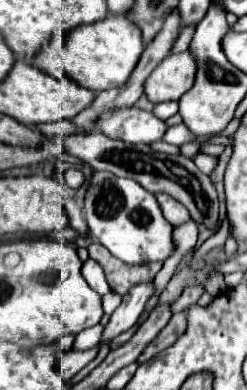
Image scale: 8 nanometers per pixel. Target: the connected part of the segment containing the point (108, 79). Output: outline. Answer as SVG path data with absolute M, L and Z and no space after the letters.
M107 16L103 22L93 22L71 30L67 38L55 36L55 40L49 42L31 60L31 64L47 70L55 78L67 76L93 92L103 92L127 84L127 78L135 70L143 50L143 34L133 22L123 16Z

